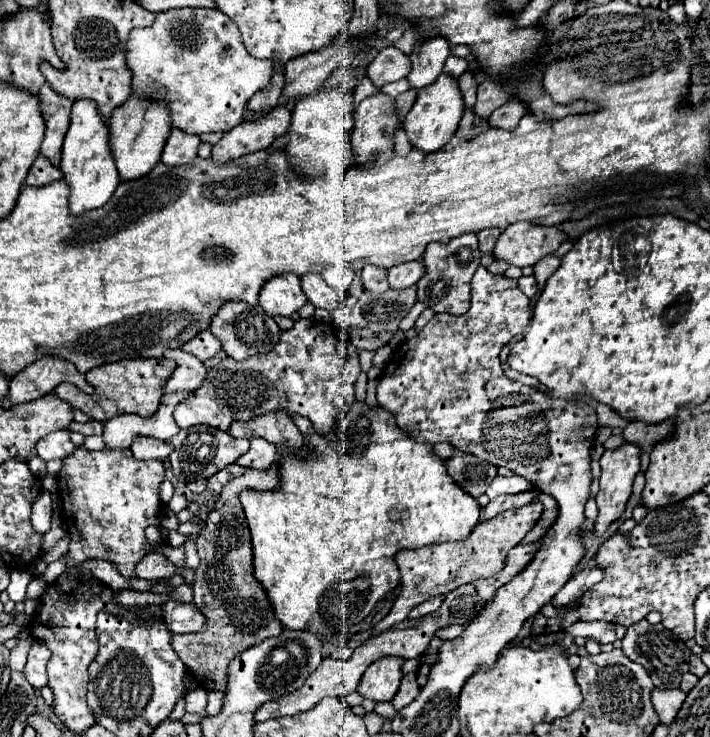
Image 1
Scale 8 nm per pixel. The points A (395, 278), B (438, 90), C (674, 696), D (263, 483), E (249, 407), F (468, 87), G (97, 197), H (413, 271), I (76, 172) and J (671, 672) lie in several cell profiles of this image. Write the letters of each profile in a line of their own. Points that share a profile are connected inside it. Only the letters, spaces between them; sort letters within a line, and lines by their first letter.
A H
B
C
D
E
F
G I
J

